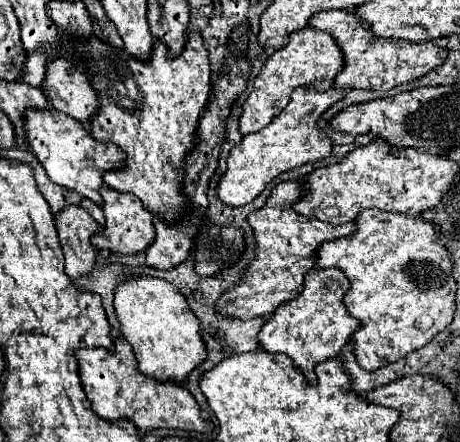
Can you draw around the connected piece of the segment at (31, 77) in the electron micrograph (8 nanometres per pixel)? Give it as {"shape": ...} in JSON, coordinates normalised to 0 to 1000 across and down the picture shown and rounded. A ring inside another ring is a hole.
{"shape":[[[67,120],[67,124],[59,129],[59,143],[54,143],[50,183],[54,183],[63,197],[89,197],[89,192],[93,192],[93,152],[98,152],[93,129],[85,129],[85,120]]]}

